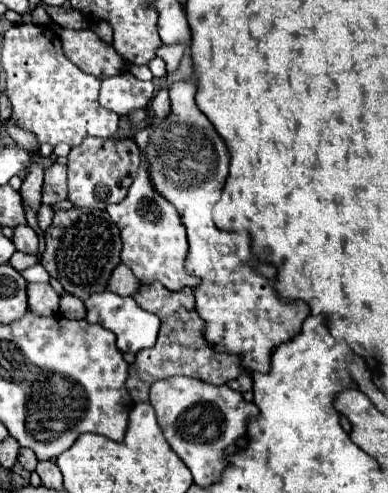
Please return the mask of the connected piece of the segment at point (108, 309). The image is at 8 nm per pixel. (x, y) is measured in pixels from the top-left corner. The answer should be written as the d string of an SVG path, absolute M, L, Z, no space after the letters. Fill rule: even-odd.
M111 291L93 293L85 301L85 307L87 307L85 319L89 323L99 323L101 327L113 331L117 335L117 347L123 353L139 353L141 349L149 349L155 345L157 333L161 329L161 319L157 319L157 315L141 309L133 297L121 297L121 295L111 293Z

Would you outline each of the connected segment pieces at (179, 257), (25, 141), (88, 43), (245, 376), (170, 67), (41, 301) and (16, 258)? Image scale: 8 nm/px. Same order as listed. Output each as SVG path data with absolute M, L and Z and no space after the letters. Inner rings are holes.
M163 87L157 93L151 109L153 109L151 125L147 125L135 133L135 143L141 149L141 165L139 165L137 177L135 177L133 185L129 187L127 197L117 205L109 205L107 213L111 215L111 219L117 223L119 231L121 231L121 241L123 241L121 261L135 273L135 277L147 285L151 285L153 281L159 281L169 291L179 291L183 287L197 287L199 279L185 271L185 259L187 259L187 251L189 251L185 225L181 223L181 215L177 215L177 209L153 187L153 181L149 179L149 167L147 167L149 161L145 155L145 147L149 145L151 131L155 131L155 127L171 113L167 87Z
M9 121L9 125L7 125L7 133L13 137L13 141L15 141L17 145L25 147L25 149L31 151L31 153L37 153L39 143L37 143L37 139L33 137L33 133L27 133L27 131L19 129L19 127L15 127L11 121Z
M61 29L61 43L67 59L71 59L83 73L107 79L125 71L121 55L89 29Z
M241 373L237 379L233 379L231 383L229 383L229 387L233 387L235 391L251 391L253 389L253 377L249 375L249 373Z
M163 45L163 47L159 47L159 57L167 63L167 71L171 73L171 71L175 71L177 67L179 67L179 61L181 61L181 57L189 52L189 47L187 45Z
M29 283L27 285L29 311L37 315L55 315L59 311L59 295L49 283Z
M15 251L15 253L13 253L13 257L9 259L9 265L11 265L13 269L17 269L17 271L23 271L23 269L27 269L27 267L35 265L37 261L39 261L39 257L37 257L37 255L25 255L25 253Z

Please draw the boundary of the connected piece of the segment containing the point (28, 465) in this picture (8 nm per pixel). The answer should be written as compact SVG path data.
M21 449L19 451L19 463L27 469L27 471L35 471L35 465L37 465L37 457L31 449Z

